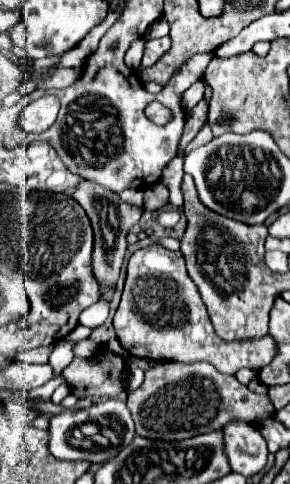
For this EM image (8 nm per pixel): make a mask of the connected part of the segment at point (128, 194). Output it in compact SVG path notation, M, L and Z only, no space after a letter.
M128 188L119 193L123 202L139 202L139 206L143 204L144 192L139 189Z

